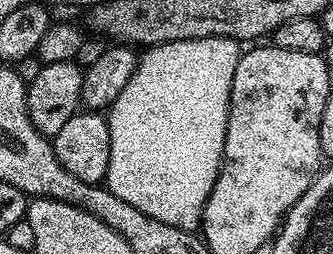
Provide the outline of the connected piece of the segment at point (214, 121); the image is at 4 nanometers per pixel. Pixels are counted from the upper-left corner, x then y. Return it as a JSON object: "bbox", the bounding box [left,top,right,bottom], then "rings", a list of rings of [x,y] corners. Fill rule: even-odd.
{"bbox":[104,36,242,231],"rings":[[[226,36],[176,40],[140,53],[131,82],[107,109],[111,162],[104,183],[135,210],[194,231],[225,156],[229,95],[242,45]]]}

